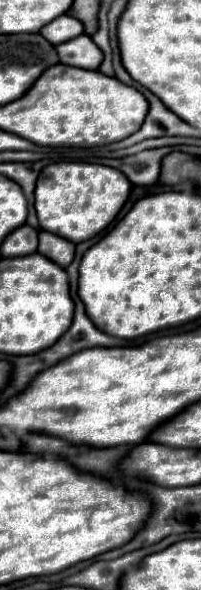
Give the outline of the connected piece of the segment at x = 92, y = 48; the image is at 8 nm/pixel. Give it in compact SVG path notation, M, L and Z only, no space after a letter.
M79 35L79 39L71 39L55 47L59 51L59 59L65 65L81 67L81 69L99 69L103 61L101 49L91 41L89 35Z

